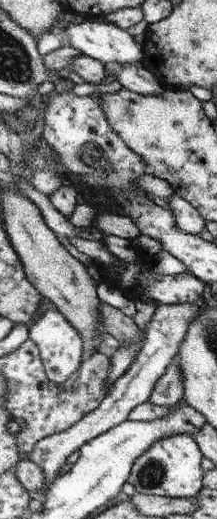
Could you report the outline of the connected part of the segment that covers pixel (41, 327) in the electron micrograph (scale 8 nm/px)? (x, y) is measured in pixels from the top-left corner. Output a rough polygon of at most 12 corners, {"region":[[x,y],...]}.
{"region":[[55,307],[29,324],[46,375],[62,386],[87,346]]}

